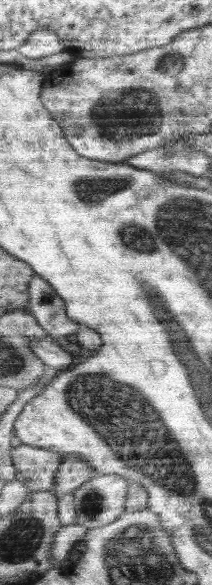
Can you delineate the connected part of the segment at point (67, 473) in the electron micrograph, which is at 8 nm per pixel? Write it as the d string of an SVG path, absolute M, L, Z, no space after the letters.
M76 453L66 455L58 468L53 492L58 497L73 493L80 485L95 475L92 465L82 459L80 455Z

